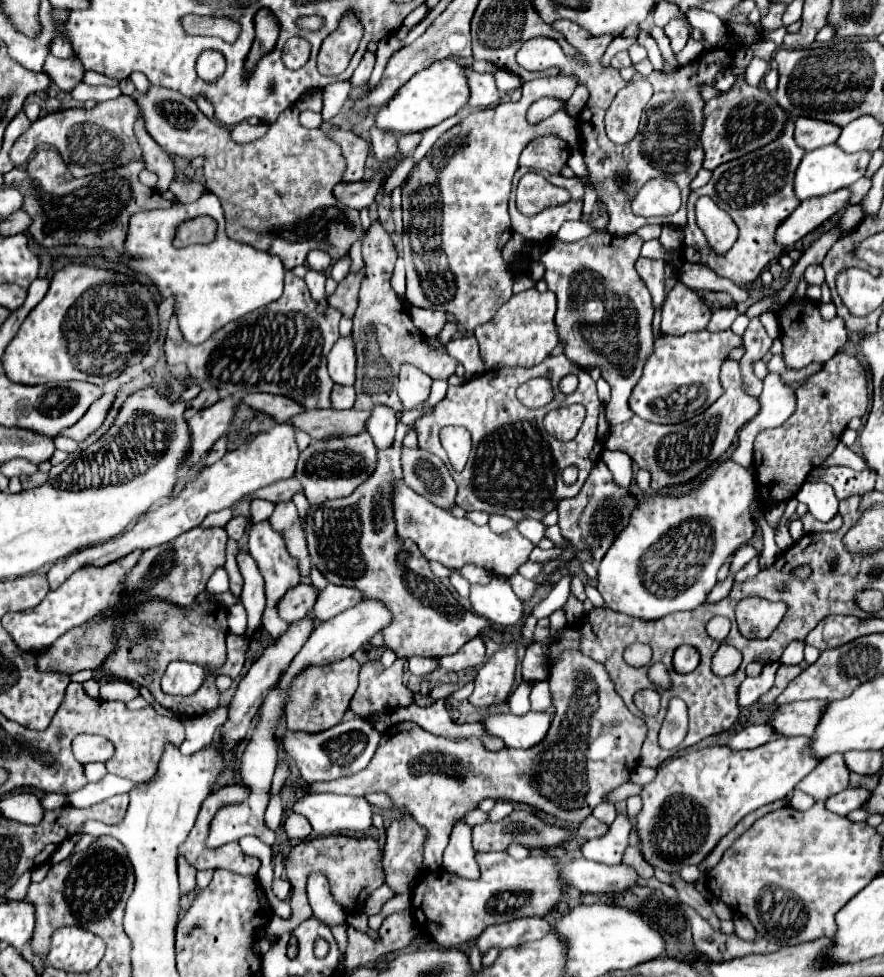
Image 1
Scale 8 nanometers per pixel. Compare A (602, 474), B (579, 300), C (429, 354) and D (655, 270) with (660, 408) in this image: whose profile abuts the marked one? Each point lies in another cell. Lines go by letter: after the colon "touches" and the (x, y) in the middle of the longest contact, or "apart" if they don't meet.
A: apart
B: touches (640, 378)
C: apart
D: apart

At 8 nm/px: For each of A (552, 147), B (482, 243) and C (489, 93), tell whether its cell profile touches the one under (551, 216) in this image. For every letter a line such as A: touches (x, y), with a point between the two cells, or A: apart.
A: touches (549, 173)
B: touches (508, 200)
C: apart

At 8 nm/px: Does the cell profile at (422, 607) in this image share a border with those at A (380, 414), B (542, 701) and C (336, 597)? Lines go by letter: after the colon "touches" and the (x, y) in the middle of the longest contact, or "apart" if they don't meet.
A: touches (393, 439)
B: apart
C: touches (347, 586)

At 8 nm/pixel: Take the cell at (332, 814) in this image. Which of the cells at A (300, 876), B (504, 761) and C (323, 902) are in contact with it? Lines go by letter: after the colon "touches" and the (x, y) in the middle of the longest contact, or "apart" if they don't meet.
A: touches (339, 833)
B: touches (337, 793)
C: apart

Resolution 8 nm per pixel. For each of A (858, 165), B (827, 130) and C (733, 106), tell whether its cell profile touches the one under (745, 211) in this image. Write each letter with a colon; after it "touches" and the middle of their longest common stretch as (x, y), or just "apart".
A: touches (794, 179)
B: touches (795, 139)
C: touches (756, 148)

